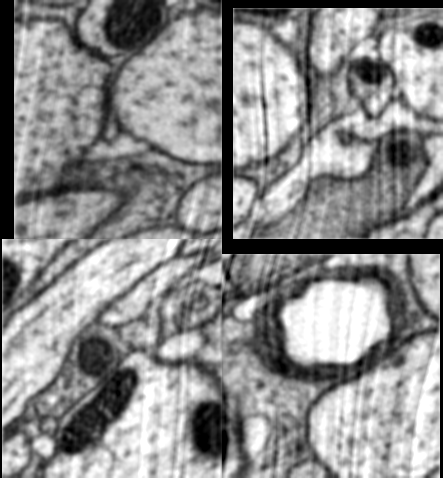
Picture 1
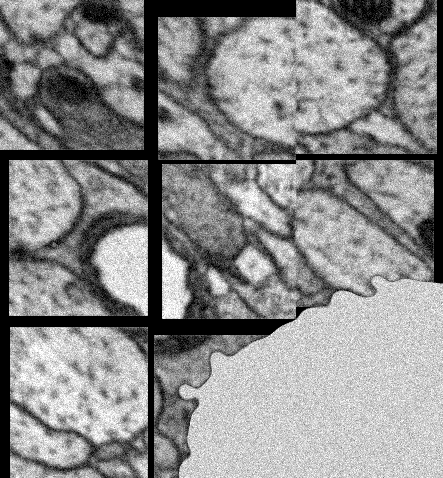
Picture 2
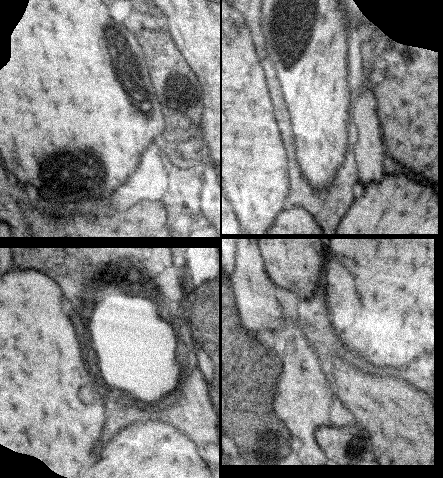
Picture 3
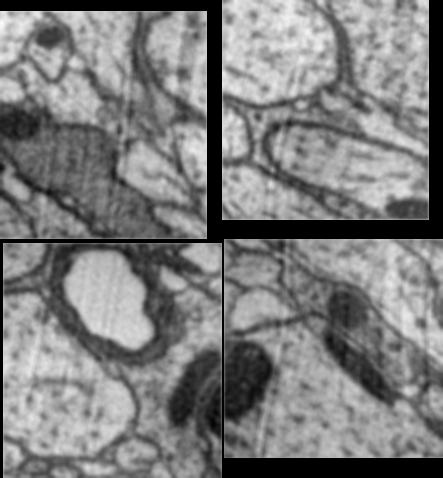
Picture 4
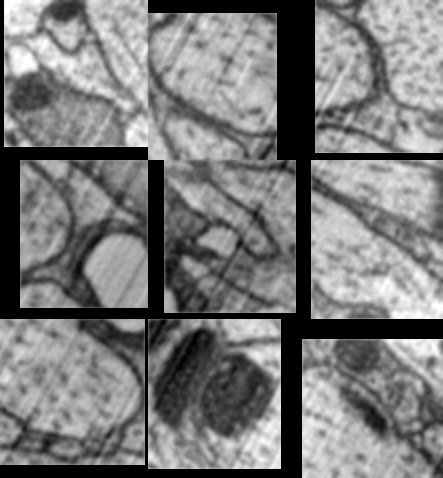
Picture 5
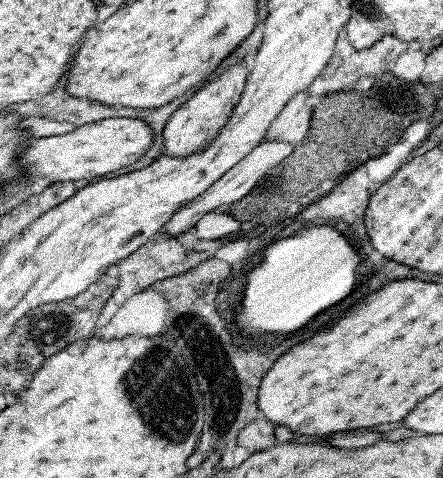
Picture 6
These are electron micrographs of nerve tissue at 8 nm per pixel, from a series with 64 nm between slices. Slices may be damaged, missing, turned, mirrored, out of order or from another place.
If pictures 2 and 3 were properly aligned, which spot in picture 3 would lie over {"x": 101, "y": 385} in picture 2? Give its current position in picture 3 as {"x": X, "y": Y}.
{"x": 23, "y": 350}

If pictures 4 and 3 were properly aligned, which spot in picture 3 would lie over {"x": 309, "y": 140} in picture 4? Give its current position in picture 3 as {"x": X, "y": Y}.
{"x": 333, "y": 161}

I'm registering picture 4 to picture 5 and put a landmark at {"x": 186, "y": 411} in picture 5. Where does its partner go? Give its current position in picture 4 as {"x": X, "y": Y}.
{"x": 197, "y": 423}

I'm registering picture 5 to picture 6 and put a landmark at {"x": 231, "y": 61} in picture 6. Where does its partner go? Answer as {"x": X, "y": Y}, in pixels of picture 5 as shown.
{"x": 179, "y": 96}

